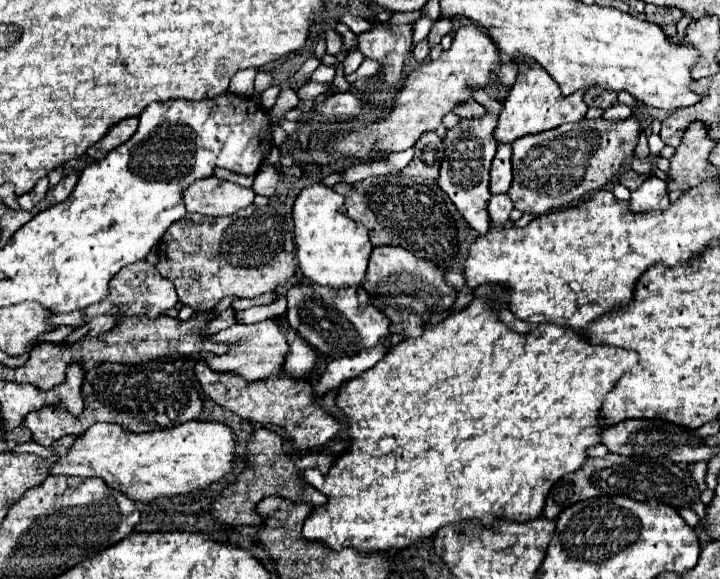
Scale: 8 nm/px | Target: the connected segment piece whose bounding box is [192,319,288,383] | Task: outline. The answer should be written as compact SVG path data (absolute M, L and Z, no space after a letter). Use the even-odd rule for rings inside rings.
M266 319L254 325L232 325L216 335L212 335L214 343L230 343L230 349L224 355L210 355L210 353L198 353L192 359L204 361L212 371L218 373L234 373L244 377L248 383L266 379L272 375L282 375L282 363L288 351L286 337L280 331L278 319Z

